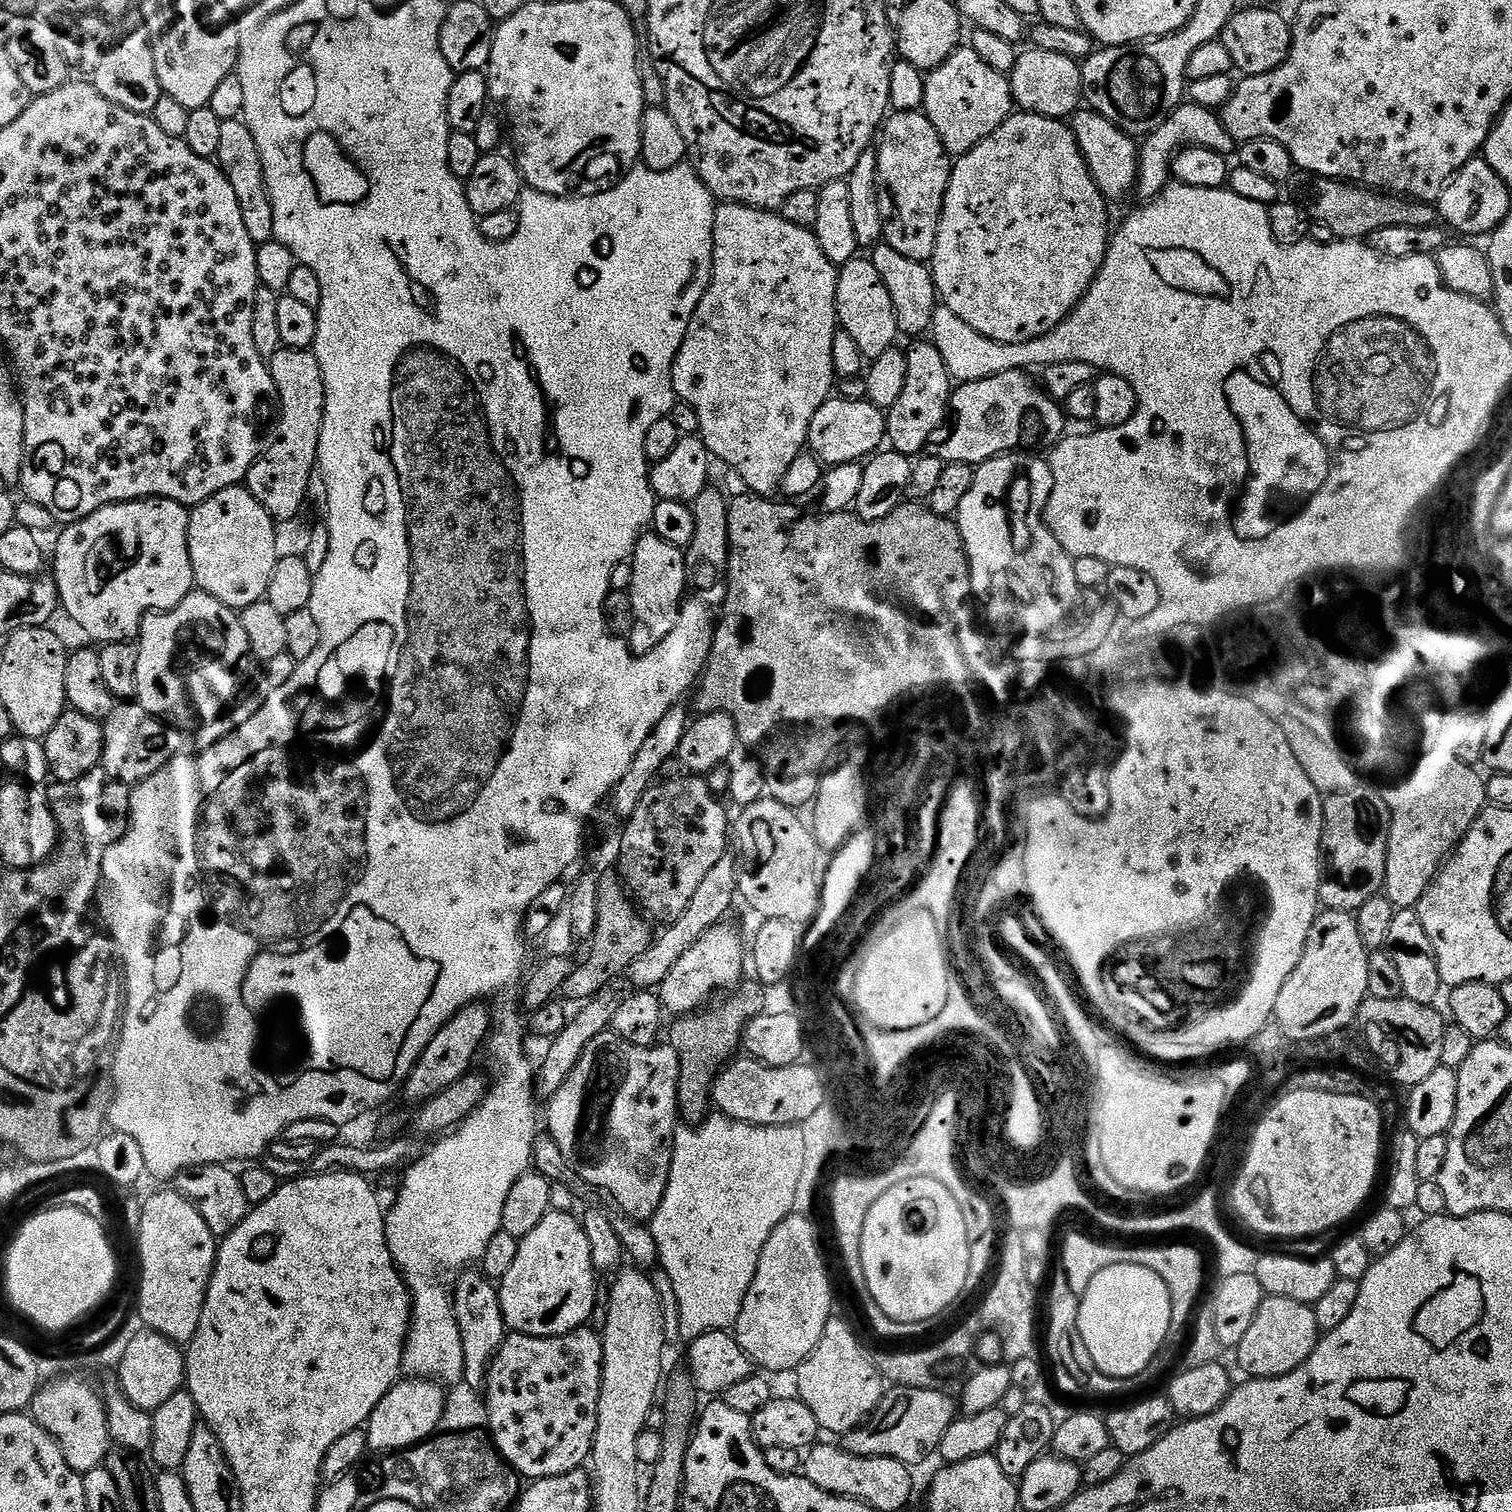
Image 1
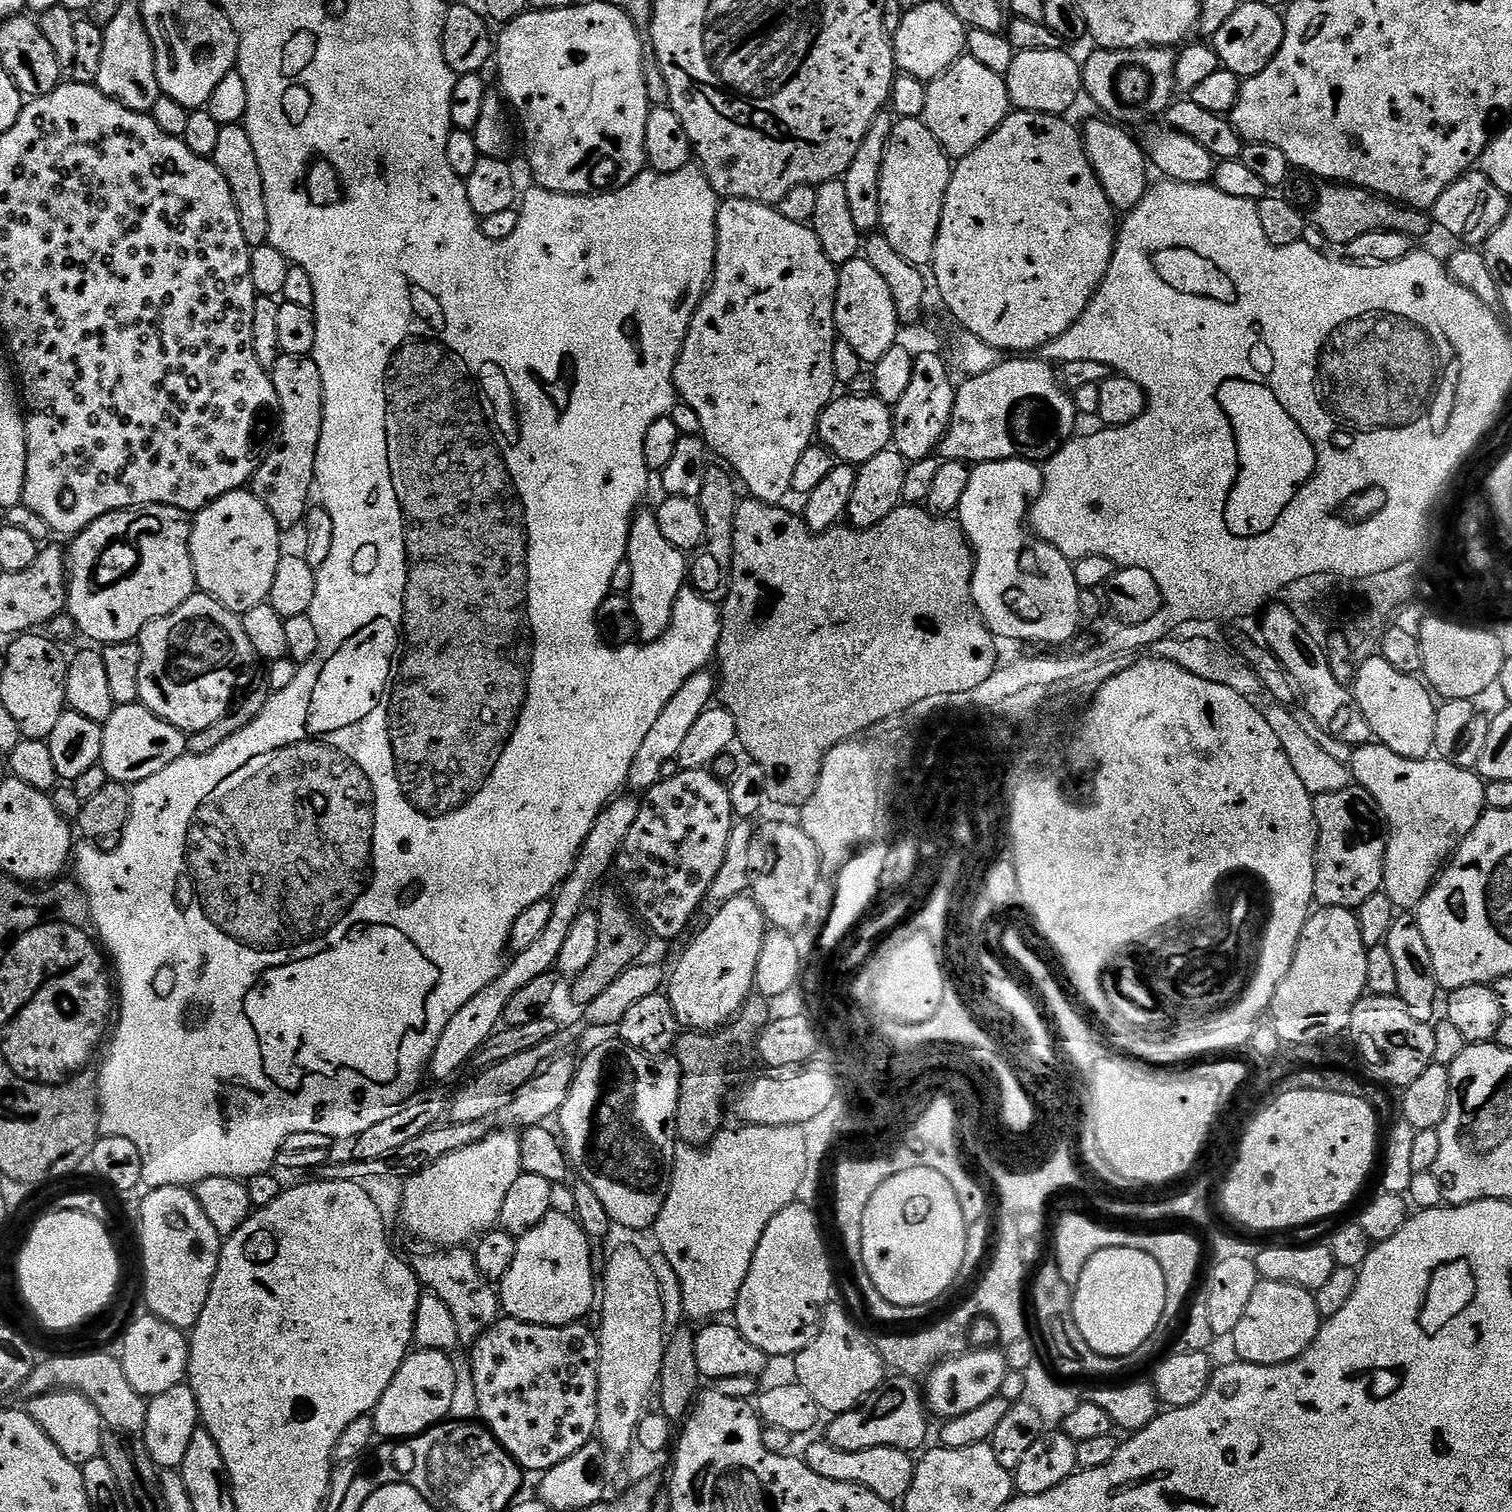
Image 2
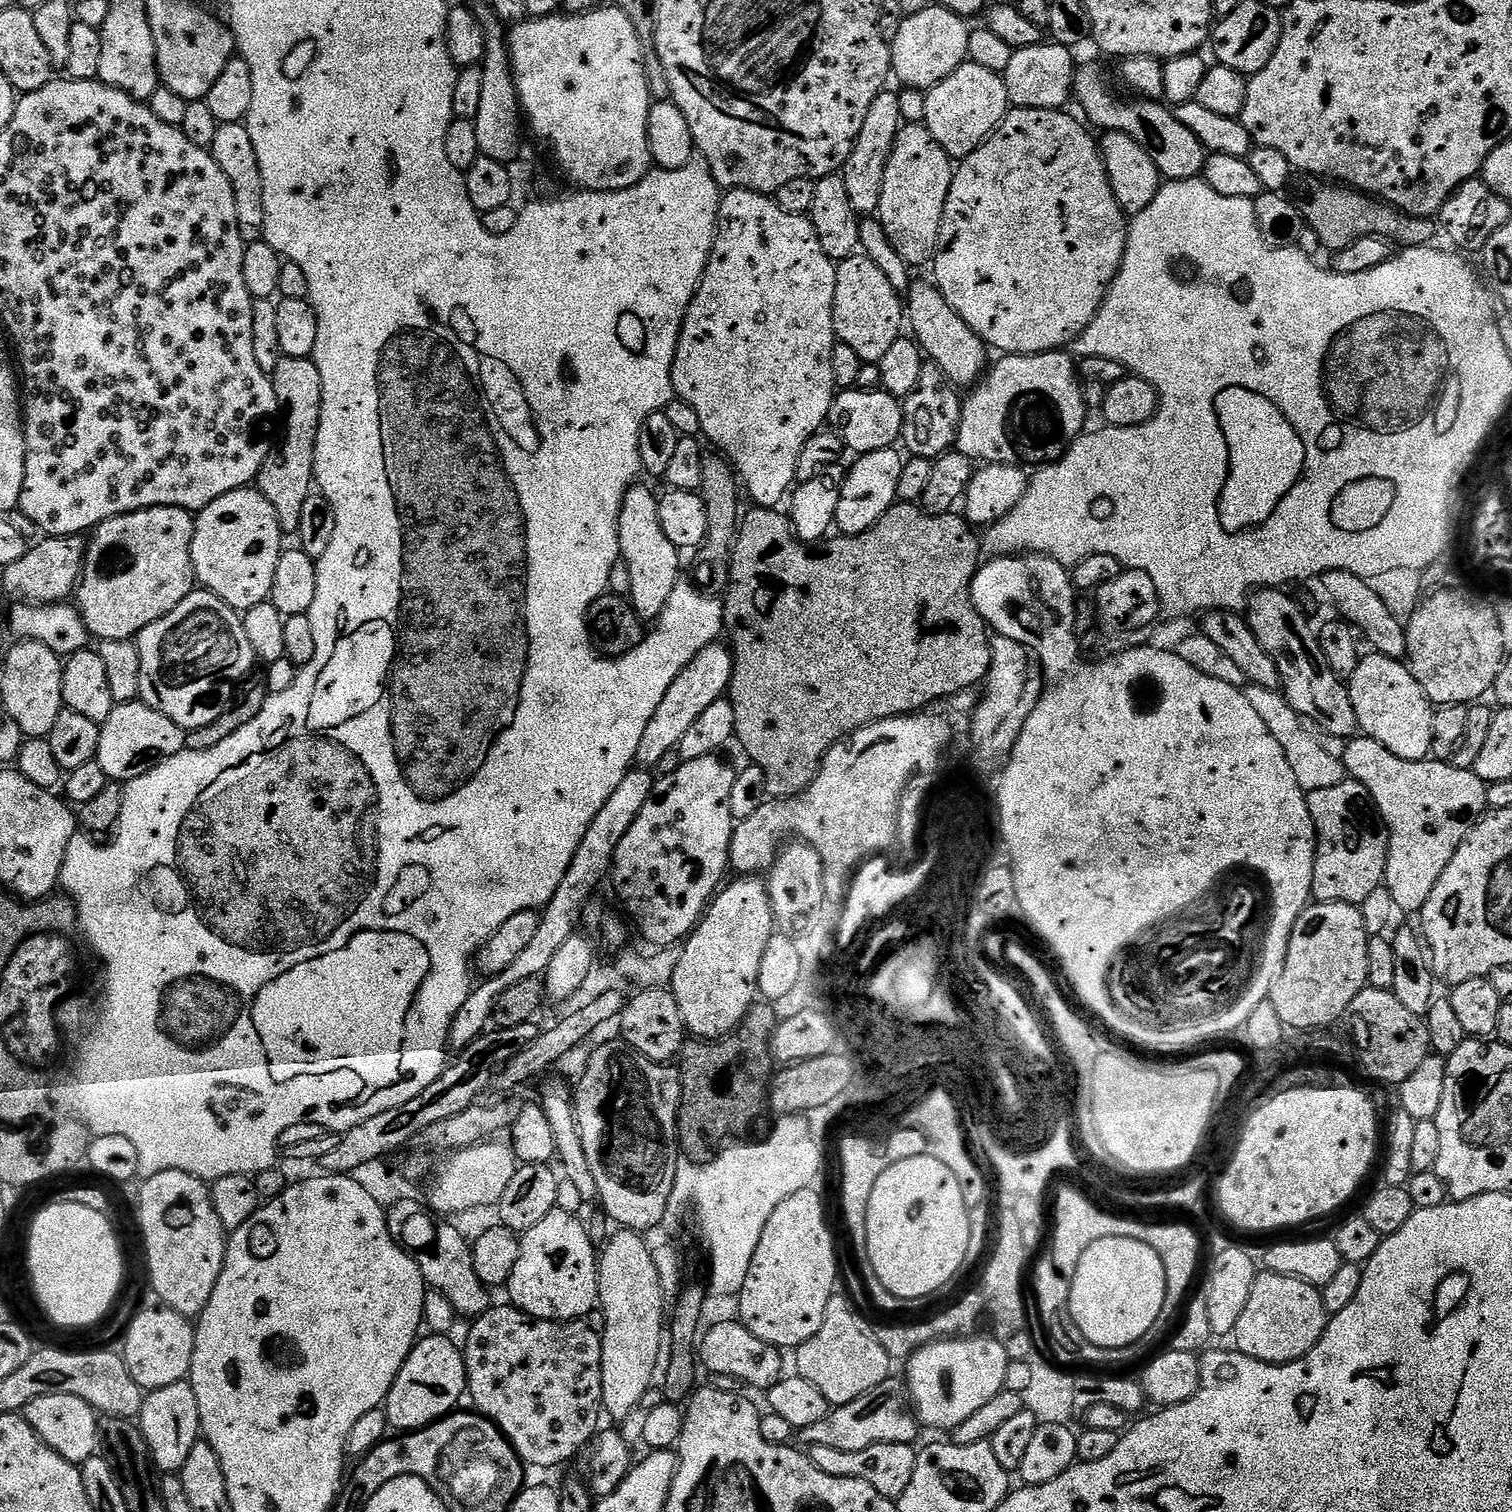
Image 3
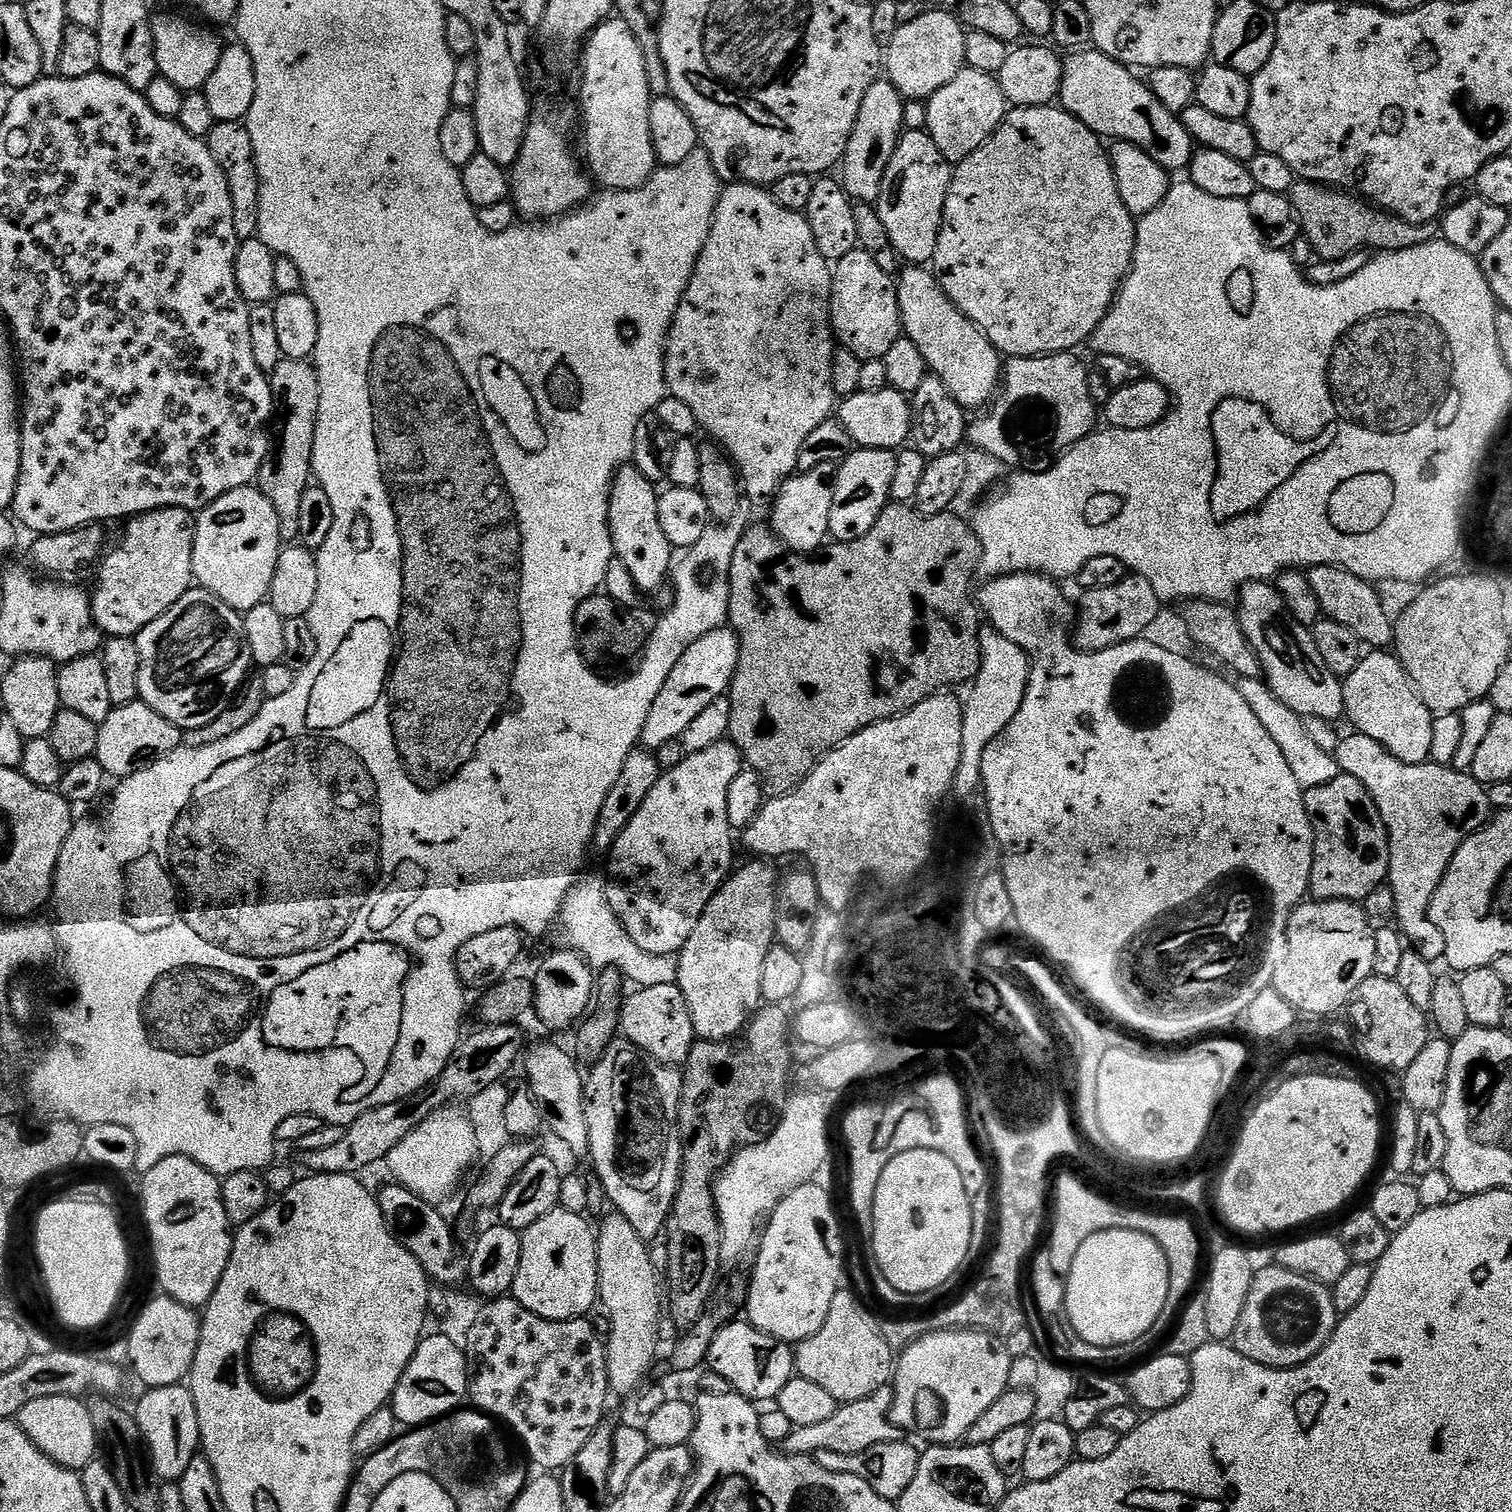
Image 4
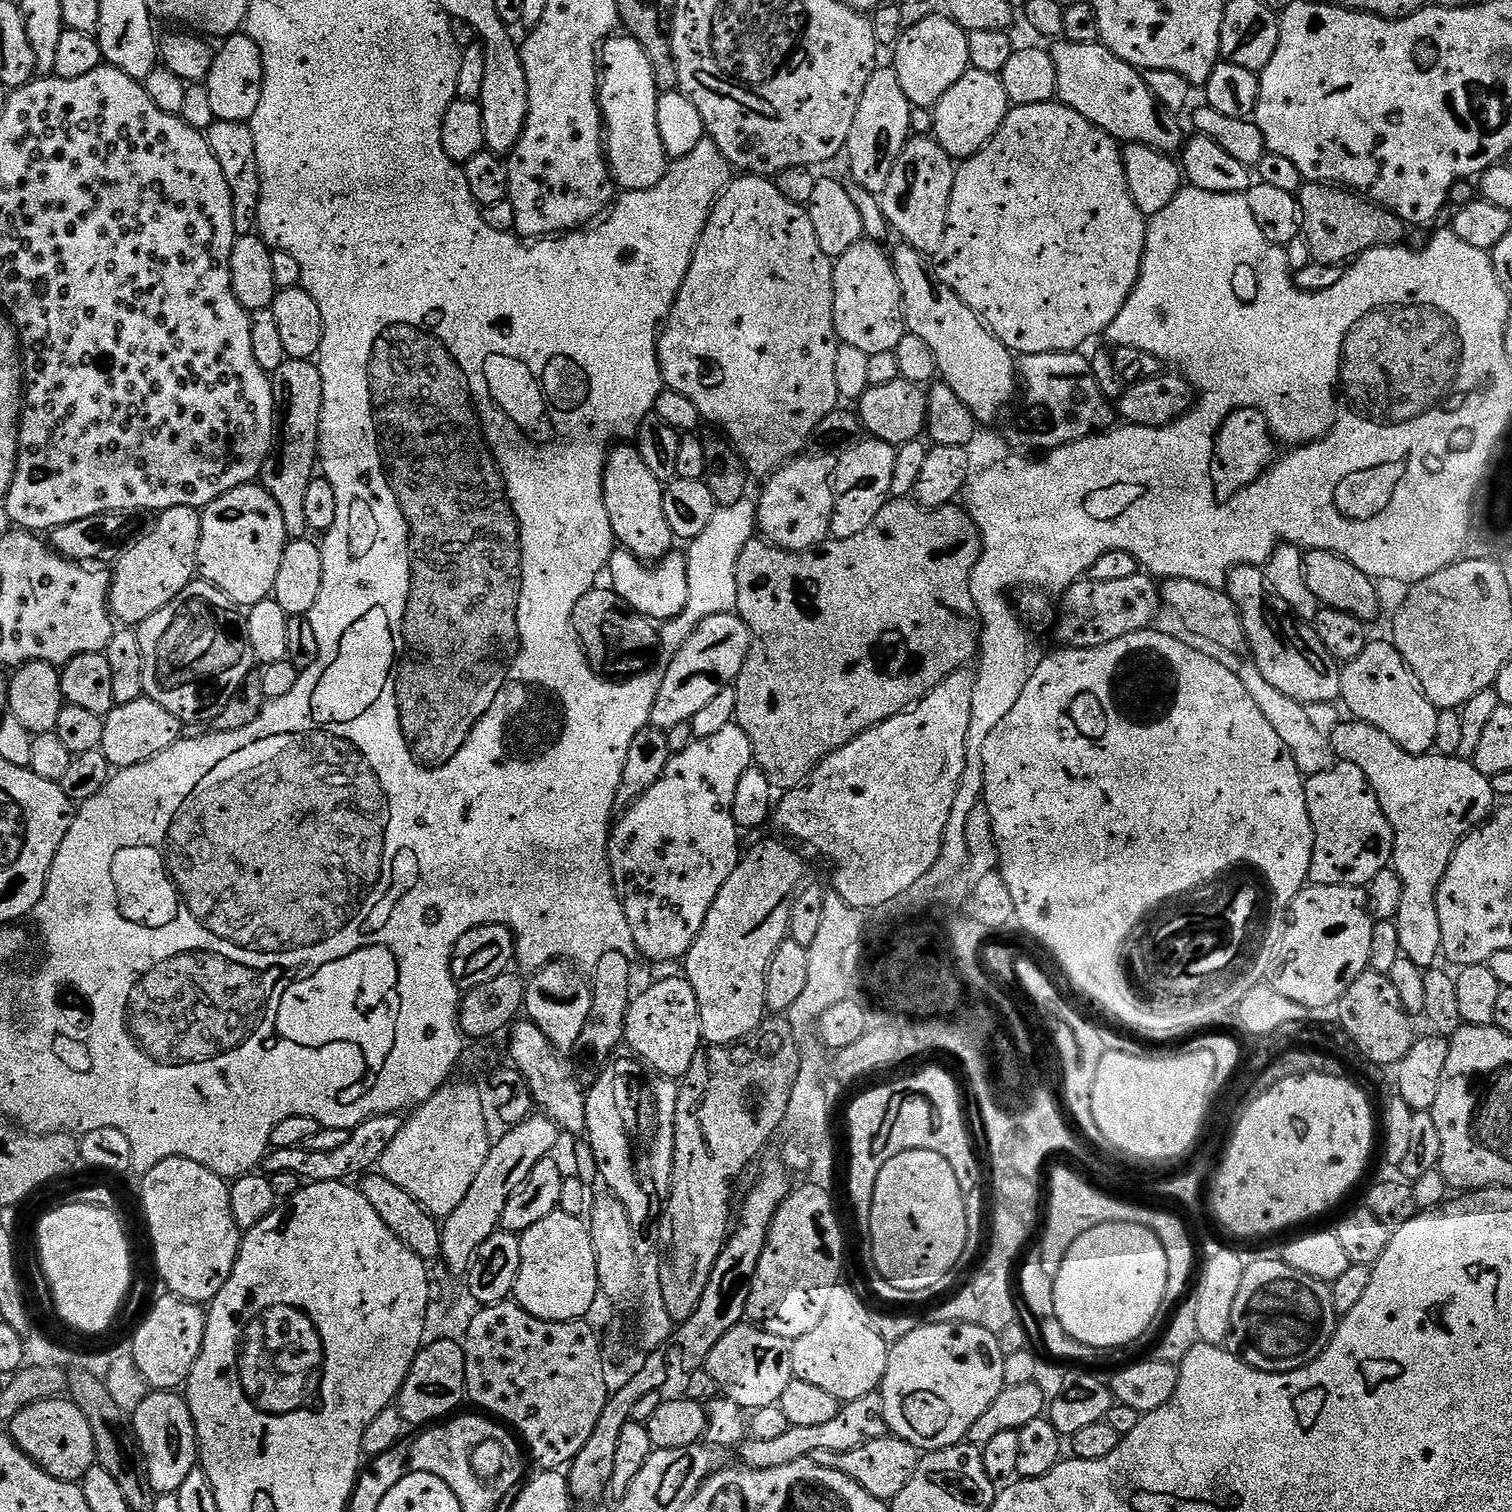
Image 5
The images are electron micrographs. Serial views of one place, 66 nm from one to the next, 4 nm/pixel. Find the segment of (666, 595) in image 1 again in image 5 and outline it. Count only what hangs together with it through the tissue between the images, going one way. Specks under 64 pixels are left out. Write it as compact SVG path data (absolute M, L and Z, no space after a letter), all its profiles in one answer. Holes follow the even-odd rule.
M620 442L608 453L608 460L604 463L604 501L606 514L610 514L610 526L615 543L621 549L634 554L641 562L659 562L673 551L674 537L670 530L670 522L666 522L664 513L665 485L642 462L642 454L631 443Z

